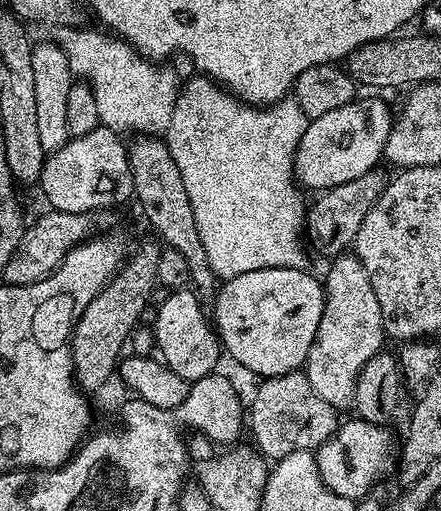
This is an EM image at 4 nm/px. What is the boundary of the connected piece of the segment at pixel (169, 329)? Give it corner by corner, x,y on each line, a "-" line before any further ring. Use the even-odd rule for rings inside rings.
174,289
167,294
160,306
153,325
153,340
162,361
171,371
187,383
196,382
214,373
221,358
221,343
209,321
206,311
200,306
198,295
192,289

